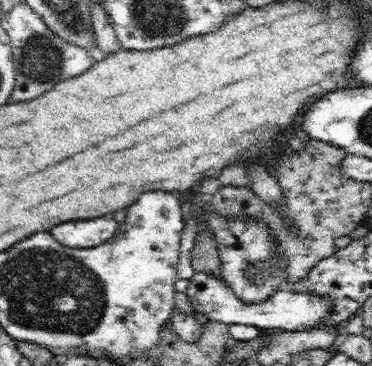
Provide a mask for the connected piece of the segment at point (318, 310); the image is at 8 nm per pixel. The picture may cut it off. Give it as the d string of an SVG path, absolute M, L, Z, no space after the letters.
M207 272L193 273L188 279L186 294L193 307L194 313L207 316L209 321L217 321L229 326L230 324L251 325L259 329L281 328L289 332L301 332L317 328L331 313L331 298L305 292L293 292L291 289L277 290L271 297L261 303L245 303L237 297L224 280L217 279Z

